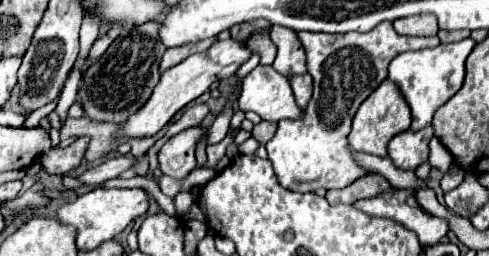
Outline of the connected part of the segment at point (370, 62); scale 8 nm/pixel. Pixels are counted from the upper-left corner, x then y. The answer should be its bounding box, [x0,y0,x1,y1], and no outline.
[266,22,440,192]

